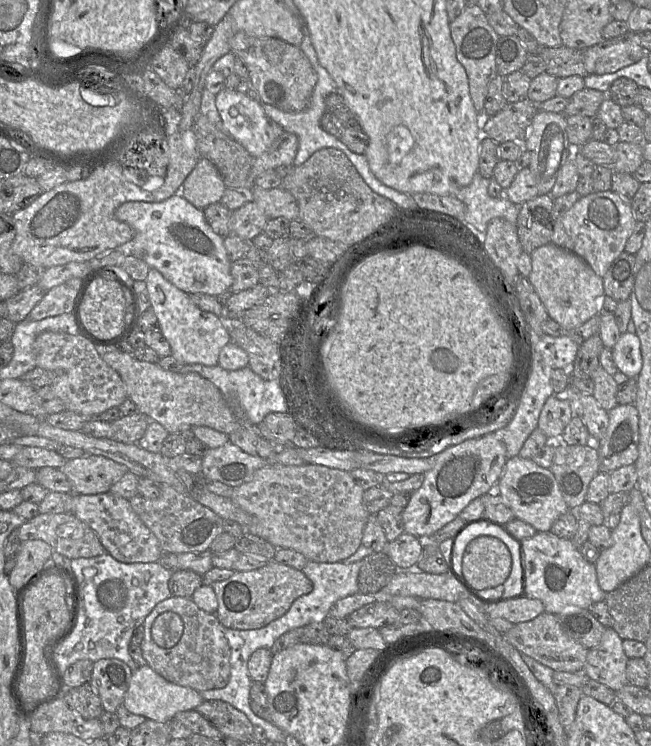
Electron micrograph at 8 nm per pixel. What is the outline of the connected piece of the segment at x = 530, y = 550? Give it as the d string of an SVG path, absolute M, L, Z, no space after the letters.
M537 532L534 536L521 540L527 597L541 600L545 612L559 614L568 609L589 609L592 604L605 601L608 592L603 591L598 584L595 563L587 561L571 539L560 538L551 532Z

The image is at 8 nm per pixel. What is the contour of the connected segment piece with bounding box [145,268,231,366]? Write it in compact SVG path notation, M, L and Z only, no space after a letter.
M150 268L145 281L151 308L158 318L160 331L170 344L171 355L182 364L217 365L221 349L231 342L226 322L200 309L189 294L169 282L158 270Z

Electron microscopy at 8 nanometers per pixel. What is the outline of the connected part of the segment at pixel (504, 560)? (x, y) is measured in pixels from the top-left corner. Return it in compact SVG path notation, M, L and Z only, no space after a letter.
M479 536L466 547L462 572L468 584L478 590L504 584L512 567L512 555L503 541L493 536Z

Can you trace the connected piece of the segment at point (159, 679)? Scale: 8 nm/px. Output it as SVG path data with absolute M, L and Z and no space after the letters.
M146 664L133 671L123 705L133 714L158 722L169 722L173 720L177 713L195 710L203 702L204 699L200 692L169 682Z

